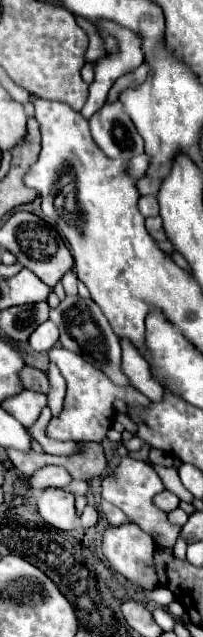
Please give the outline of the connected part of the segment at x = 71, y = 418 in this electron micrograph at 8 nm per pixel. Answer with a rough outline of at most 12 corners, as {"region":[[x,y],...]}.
{"region":[[65,347],[49,359],[65,377],[63,411],[47,437],[101,443],[113,403],[149,407],[143,393],[113,385]]}

